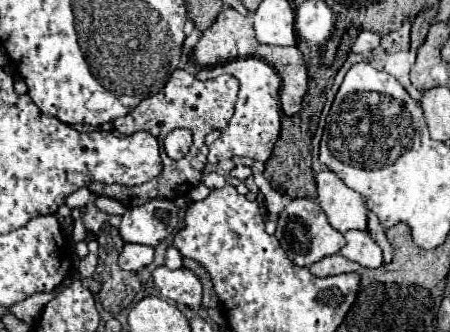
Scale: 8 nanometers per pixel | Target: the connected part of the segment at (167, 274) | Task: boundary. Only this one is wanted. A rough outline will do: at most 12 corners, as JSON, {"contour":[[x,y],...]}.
{"contour":[[159,266],[153,282],[161,296],[201,308],[201,282],[187,270]]}

